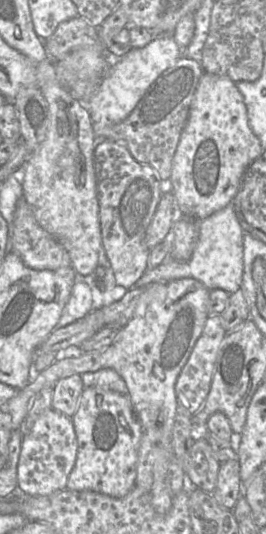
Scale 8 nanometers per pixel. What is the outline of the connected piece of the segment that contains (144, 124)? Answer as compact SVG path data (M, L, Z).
M181 56L152 83L126 119L107 128L98 128L97 139L123 143L135 160L151 166L166 183L170 179L173 157L204 72L201 62Z

